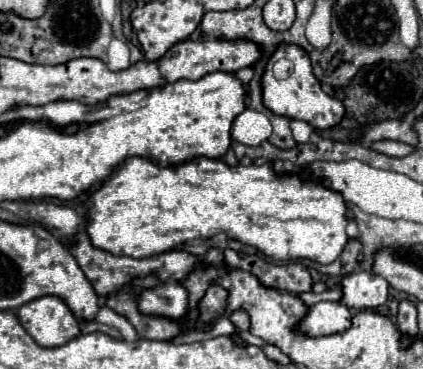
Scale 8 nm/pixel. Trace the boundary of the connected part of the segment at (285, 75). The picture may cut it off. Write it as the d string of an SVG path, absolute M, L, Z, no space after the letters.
M279 45L279 49L269 59L267 71L263 75L263 103L275 115L307 121L313 129L331 129L339 125L345 115L341 101L323 93L319 81L311 71L309 55L297 45Z

